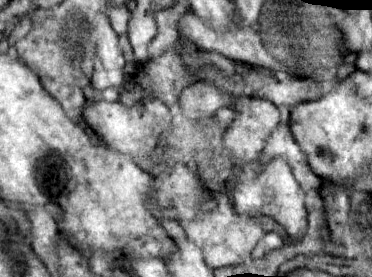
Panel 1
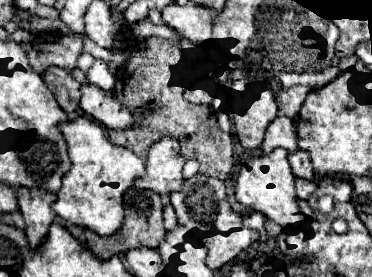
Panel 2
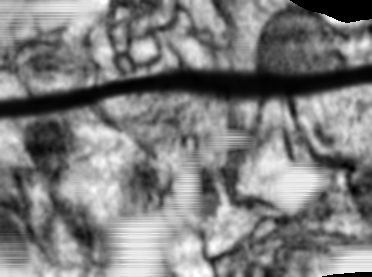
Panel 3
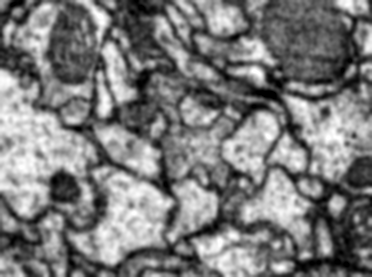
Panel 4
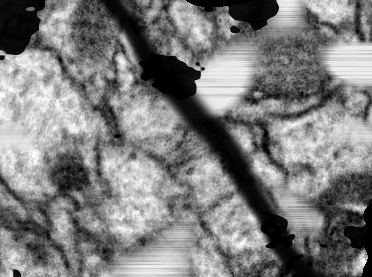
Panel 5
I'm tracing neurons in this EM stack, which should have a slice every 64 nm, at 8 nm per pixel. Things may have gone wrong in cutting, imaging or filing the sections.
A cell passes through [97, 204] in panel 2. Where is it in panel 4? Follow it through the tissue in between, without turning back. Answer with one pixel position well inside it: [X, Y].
[133, 215]

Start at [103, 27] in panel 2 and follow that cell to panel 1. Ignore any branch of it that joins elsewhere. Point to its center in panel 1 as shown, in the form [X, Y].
[108, 42]

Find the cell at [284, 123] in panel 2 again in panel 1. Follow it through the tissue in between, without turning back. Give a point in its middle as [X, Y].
[281, 144]

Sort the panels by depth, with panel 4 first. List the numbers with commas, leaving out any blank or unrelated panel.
4, 5, 1, 3, 2

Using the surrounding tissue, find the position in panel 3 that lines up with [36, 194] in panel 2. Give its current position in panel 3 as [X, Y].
[34, 169]

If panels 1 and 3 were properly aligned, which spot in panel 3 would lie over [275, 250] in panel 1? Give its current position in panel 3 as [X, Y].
[274, 233]

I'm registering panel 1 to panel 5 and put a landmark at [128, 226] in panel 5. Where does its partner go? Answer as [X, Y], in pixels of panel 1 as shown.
[112, 239]

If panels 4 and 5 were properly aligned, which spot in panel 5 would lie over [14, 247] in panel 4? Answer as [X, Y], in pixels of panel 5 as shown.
[28, 235]

